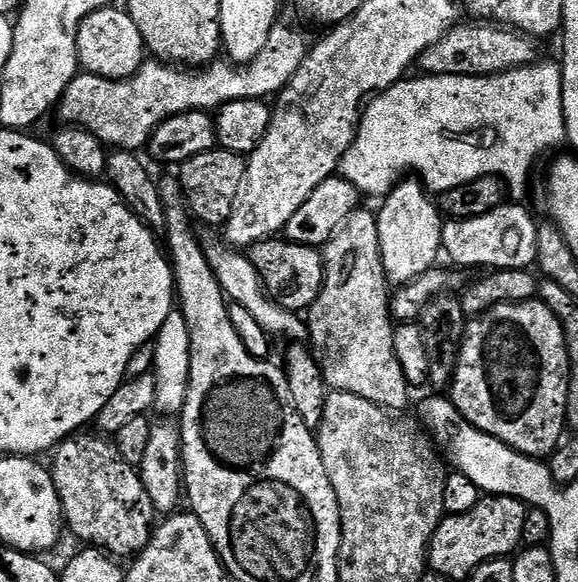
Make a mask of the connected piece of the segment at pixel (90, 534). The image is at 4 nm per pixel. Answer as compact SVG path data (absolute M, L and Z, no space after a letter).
M76 433L63 440L54 448L55 464L49 467L63 502L66 526L70 534L72 531L77 538L84 539L84 544L94 545L115 557L134 557L151 541L157 523L155 506L143 488L138 470L125 461L118 446L102 434L87 434Z

